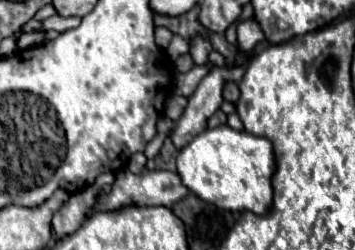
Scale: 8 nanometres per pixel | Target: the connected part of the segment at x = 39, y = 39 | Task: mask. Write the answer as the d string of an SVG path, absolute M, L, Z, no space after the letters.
M30 31L30 33L24 33L18 41L18 47L20 49L30 49L30 47L36 47L36 45L42 45L44 43L44 33L40 31Z

